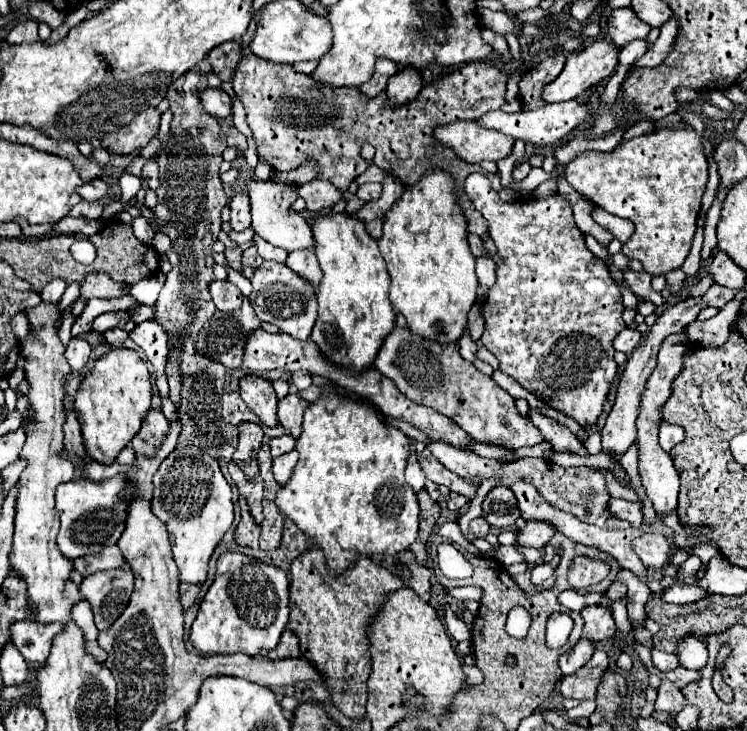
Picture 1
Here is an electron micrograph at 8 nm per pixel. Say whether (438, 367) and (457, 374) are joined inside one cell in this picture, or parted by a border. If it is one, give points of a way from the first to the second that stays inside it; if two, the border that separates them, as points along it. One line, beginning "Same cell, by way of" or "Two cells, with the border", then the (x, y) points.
Same cell, by way of (445, 376)

